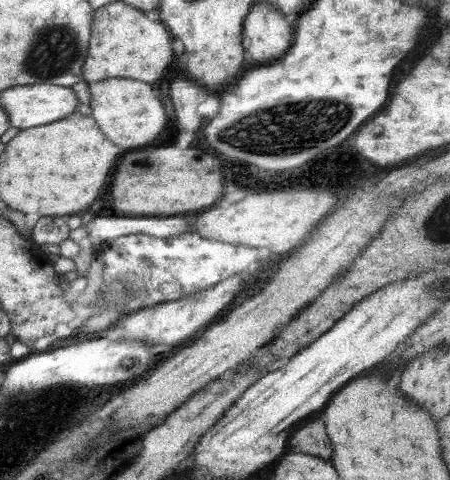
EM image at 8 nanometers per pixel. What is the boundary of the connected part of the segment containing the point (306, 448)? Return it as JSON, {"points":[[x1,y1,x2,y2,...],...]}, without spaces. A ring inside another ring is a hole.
{"points":[[319,416,309,419,307,423,292,431,288,441,293,452,316,455,328,462,331,459,332,441]]}

